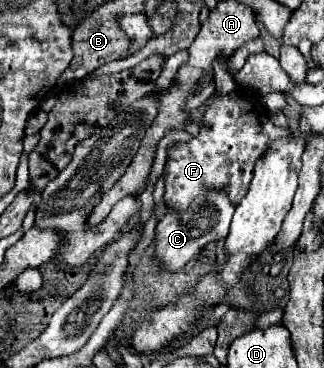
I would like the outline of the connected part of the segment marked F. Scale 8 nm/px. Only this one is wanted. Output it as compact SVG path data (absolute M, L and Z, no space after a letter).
M240 88L226 96L212 94L206 100L206 112L200 120L198 136L188 142L176 142L168 150L164 166L166 208L180 214L192 204L192 200L210 192L226 192L232 204L238 204L246 196L256 160L266 154L274 140L292 136L290 128L276 126L270 120L270 114L260 100L262 98L256 92L242 92Z

